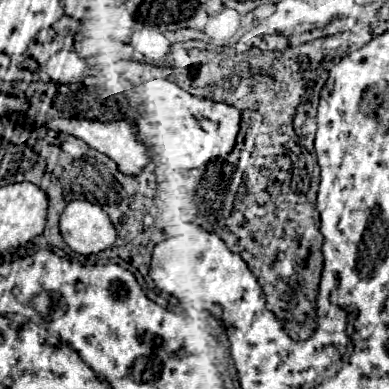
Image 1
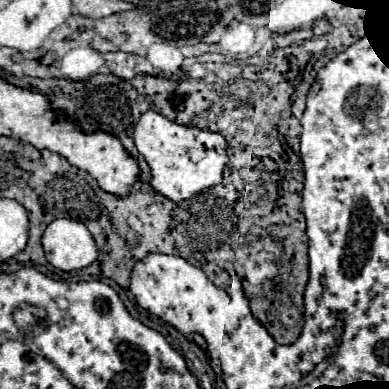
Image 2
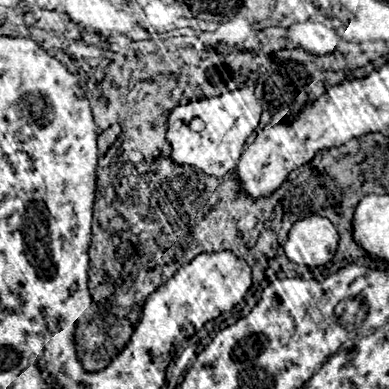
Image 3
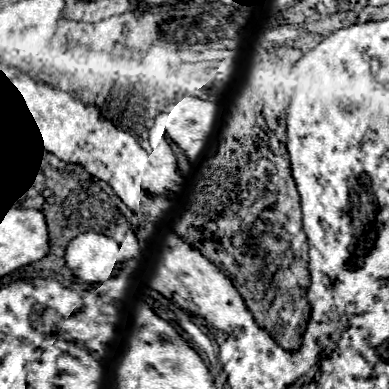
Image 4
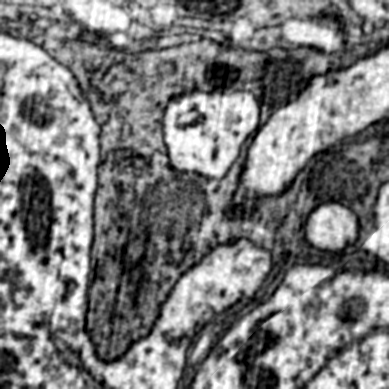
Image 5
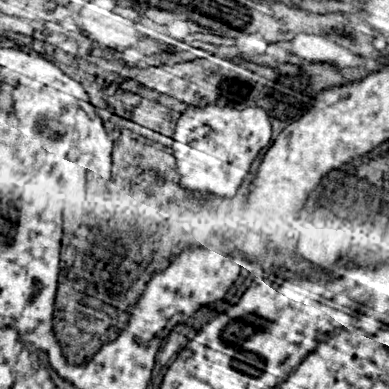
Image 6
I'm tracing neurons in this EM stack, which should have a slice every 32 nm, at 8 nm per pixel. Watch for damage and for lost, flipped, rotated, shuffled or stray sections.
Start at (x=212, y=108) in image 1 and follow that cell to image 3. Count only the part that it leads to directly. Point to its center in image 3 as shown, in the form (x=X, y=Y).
(x=226, y=121)

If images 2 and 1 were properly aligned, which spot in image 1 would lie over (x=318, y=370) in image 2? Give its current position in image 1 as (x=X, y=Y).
(x=333, y=368)

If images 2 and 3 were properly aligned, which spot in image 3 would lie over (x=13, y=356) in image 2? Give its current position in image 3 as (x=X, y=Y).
(x=367, y=350)

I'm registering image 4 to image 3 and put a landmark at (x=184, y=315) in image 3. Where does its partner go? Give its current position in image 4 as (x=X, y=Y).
(x=185, y=284)

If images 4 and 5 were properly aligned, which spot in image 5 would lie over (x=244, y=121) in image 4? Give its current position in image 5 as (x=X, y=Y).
(x=139, y=136)

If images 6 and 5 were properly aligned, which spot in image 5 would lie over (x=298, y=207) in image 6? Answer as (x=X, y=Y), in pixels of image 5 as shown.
(x=287, y=187)

